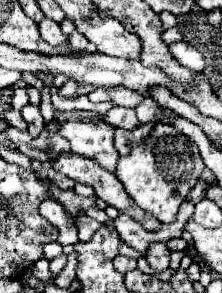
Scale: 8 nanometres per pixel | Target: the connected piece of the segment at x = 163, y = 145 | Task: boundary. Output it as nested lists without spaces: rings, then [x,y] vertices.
[[[158,122],[150,136],[142,140],[142,144],[134,146],[128,156],[118,160],[116,178],[122,182],[126,194],[134,198],[142,210],[150,212],[160,222],[174,222],[178,206],[186,200],[188,192],[198,182],[202,168],[204,162],[200,158],[198,146],[188,136],[178,134],[174,126]]]

